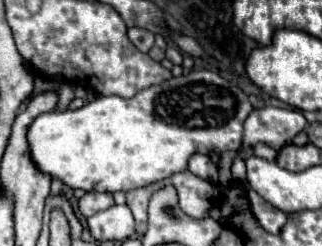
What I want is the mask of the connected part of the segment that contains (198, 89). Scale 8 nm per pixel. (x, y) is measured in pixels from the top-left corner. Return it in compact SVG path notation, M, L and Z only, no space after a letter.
M197 70L197 82L193 78L189 78L189 74L181 74L179 78L171 78L171 80L165 80L163 84L157 84L157 86L149 86L141 92L137 92L133 98L119 98L119 96L99 96L97 100L85 104L83 108L79 110L65 110L65 112L47 112L47 114L41 114L35 118L35 122L29 126L29 134L27 134L27 140L29 140L29 148L31 148L31 158L35 162L35 166L47 174L51 174L53 178L61 178L67 186L71 188L83 188L83 190L95 190L95 192L129 192L133 188L143 188L143 186L149 186L153 182L161 182L165 178L169 178L171 174L177 174L179 170L187 170L187 162L189 158L199 152L199 154L223 154L227 150L239 150L241 148L241 138L243 138L243 122L245 118L249 116L249 112L253 110L247 94L229 78L223 78L219 72L211 72L211 70Z

